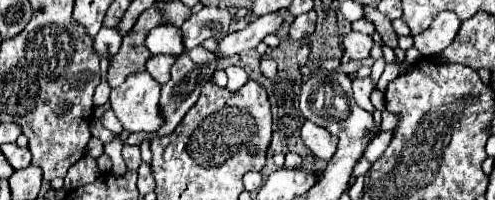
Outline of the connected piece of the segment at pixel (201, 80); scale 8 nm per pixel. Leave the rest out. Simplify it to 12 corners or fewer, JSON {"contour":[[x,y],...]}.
{"contour":[[203,47],[179,55],[161,85],[165,119],[155,133],[131,133],[139,145],[171,133],[211,81],[215,55]]}

